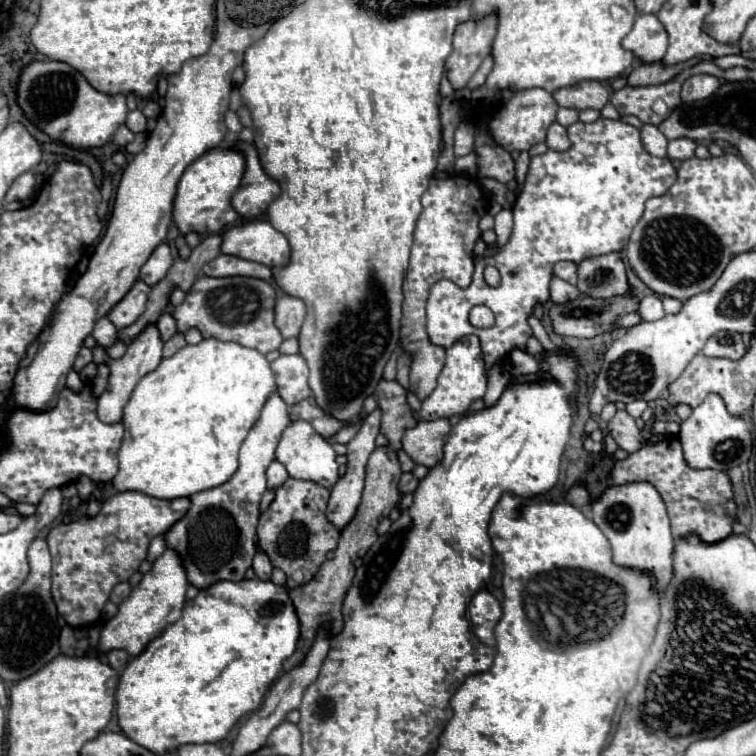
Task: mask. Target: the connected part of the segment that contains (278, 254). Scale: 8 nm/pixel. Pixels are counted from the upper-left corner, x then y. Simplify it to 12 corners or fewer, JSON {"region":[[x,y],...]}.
{"region":[[259,219],[227,229],[221,251],[269,267],[291,257],[287,237]]}

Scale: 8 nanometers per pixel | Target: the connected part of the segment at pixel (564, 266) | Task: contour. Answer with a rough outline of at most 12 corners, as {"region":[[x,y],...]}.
{"region":[[567,261],[555,263],[553,275],[577,283],[577,265]]}

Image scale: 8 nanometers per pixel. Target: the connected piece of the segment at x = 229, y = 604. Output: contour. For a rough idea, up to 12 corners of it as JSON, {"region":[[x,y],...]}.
{"region":[[217,581],[119,677],[163,755],[217,743],[299,641],[287,587]]}

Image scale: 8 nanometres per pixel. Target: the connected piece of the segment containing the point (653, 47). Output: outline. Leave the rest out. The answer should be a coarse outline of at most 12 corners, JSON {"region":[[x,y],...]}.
{"region":[[653,13],[635,19],[623,47],[641,61],[661,61],[667,31]]}

